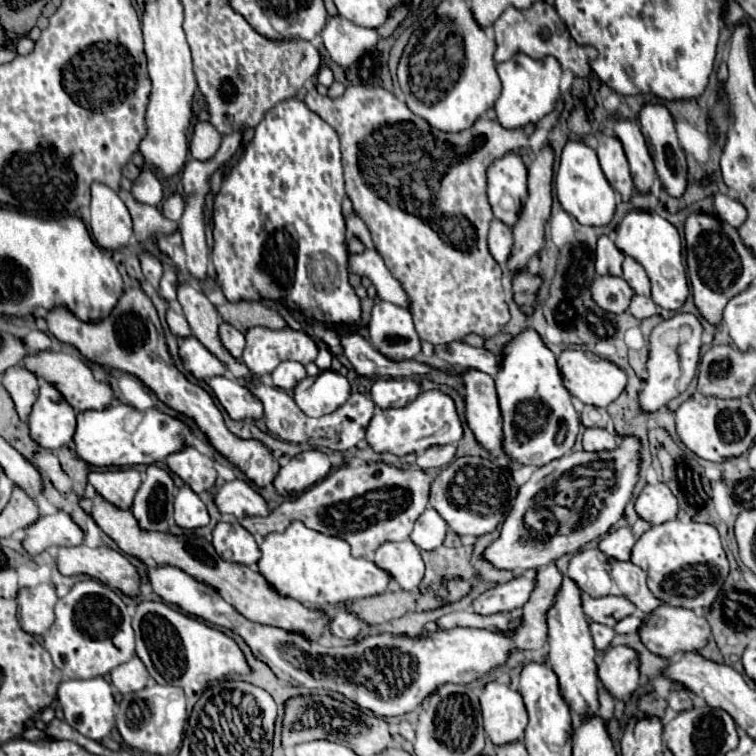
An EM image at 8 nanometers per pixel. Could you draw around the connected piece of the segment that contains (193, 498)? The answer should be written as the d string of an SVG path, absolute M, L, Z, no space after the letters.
M183 485L175 497L175 523L183 529L197 529L209 523L209 513L205 503L189 485Z

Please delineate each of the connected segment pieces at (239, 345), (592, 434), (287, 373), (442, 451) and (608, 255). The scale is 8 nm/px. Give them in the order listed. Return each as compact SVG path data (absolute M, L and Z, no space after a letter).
M219 323L219 339L223 343L223 347L235 357L239 359L241 353L243 353L243 347L245 347L245 337L241 331L233 329L233 325L225 325L225 323Z
M585 429L583 433L583 449L585 451L603 451L603 449L615 449L617 441L615 435L607 429Z
M283 361L271 375L273 379L273 385L279 387L279 389L285 389L285 391L291 391L295 389L295 385L305 377L305 367L297 361Z
M443 445L443 447L429 447L427 451L419 453L417 455L417 465L421 469L439 469L439 467L445 467L449 465L453 459L455 459L455 451L457 451L457 445Z
M599 237L595 250L595 271L597 275L621 275L623 253L615 247L609 237Z

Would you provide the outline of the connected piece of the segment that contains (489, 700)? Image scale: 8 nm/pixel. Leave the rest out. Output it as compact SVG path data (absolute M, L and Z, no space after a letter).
M487 683L481 695L485 733L495 747L517 743L527 727L527 711L521 695L509 685Z

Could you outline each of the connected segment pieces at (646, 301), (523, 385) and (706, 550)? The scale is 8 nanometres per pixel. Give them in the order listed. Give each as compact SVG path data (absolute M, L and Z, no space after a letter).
M635 295L635 297L631 299L629 311L631 311L631 315L637 317L637 319L647 319L647 317L651 317L651 315L657 313L657 305L655 305L653 299L649 299L649 297Z
M521 331L505 347L505 357L495 383L503 417L501 447L513 463L541 467L571 451L581 421L573 409L571 393L563 385L555 355L535 331Z
M679 519L645 531L631 551L631 561L647 571L647 585L657 599L685 609L709 607L729 573L729 563L717 529L707 523Z

